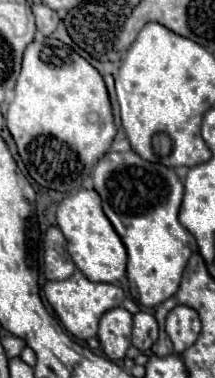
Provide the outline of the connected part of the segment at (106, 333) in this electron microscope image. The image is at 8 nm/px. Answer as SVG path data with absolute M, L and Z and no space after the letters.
M118 306L100 318L98 340L110 360L122 360L132 338L132 314Z

